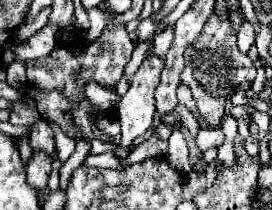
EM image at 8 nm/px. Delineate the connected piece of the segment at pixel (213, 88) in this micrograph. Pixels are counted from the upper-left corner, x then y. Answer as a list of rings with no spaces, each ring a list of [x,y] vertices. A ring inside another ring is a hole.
[[[216,16],[206,22],[198,40],[188,46],[184,52],[186,68],[182,72],[182,82],[192,90],[192,96],[198,104],[198,112],[204,122],[216,126],[224,114],[224,102],[236,92],[236,86],[242,82],[252,82],[256,78],[256,68],[252,60],[238,52],[236,48],[236,30],[230,28],[228,16]]]

